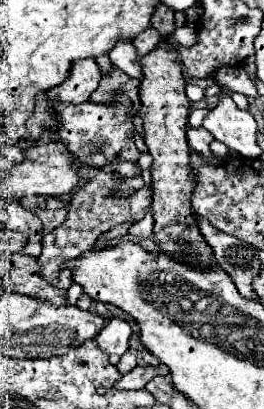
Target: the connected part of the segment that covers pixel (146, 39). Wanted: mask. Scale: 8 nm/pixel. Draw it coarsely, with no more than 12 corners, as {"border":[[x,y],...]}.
{"border":[[153,27],[133,39],[141,57],[159,45],[161,37]]}

